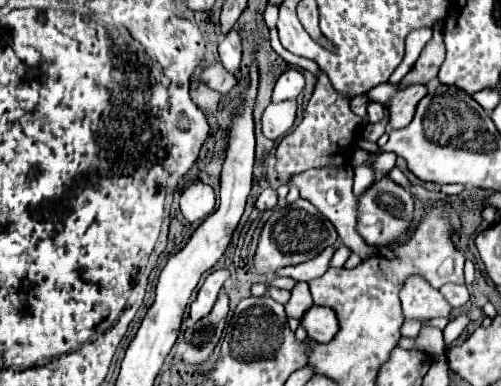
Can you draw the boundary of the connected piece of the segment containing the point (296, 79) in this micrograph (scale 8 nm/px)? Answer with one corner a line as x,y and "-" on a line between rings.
289,68
285,74
279,76
275,90
273,90
273,102
285,102
285,100
295,100
305,86
305,78
299,70

